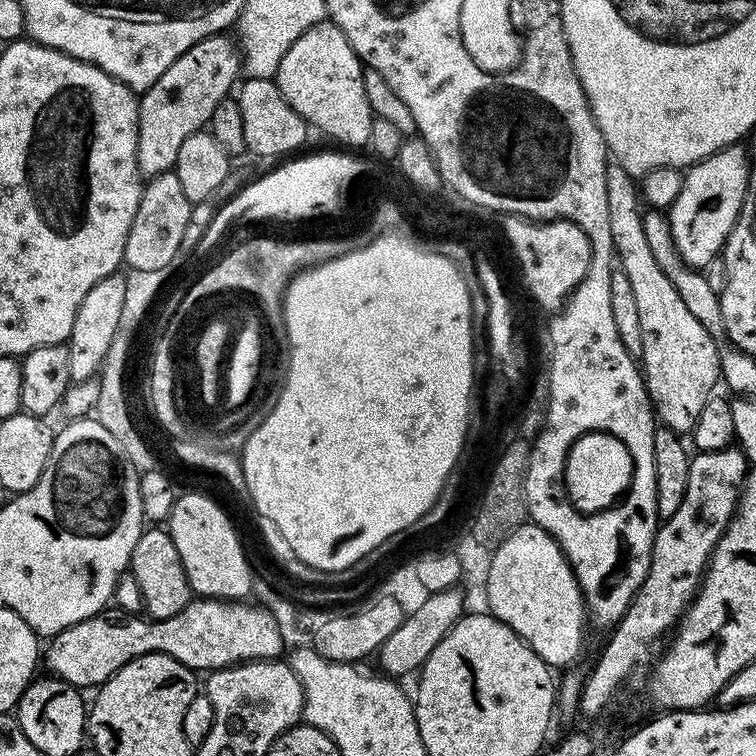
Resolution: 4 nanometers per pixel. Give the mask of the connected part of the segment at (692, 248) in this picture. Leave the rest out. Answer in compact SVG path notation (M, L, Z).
M744 146L723 148L713 156L707 156L691 165L683 173L681 192L667 209L674 246L692 269L706 269L704 267L715 256L717 259L723 253L724 243L728 241L728 235L742 210L742 202L748 189L748 175L753 165L748 161L747 150L740 147Z

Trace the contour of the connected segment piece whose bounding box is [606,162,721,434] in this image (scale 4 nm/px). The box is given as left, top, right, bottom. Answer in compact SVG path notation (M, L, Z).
M615 162L609 163L606 170L606 206L610 206L610 234L614 234L618 264L626 278L630 278L630 286L634 290L634 299L638 305L638 318L642 322L642 354L639 359L642 361L644 384L648 388L652 411L657 421L670 431L691 433L698 414L702 414L702 406L706 406L708 397L713 395L715 388L712 387L721 379L719 350L714 338L706 332L702 323L690 314L670 279L666 278L666 274L654 260L653 251L646 242L643 230L641 191L631 173L622 170L622 166Z

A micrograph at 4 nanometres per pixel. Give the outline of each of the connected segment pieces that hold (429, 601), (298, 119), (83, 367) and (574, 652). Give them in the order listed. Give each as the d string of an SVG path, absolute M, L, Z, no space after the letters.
M461 587L447 588L444 591L429 593L418 608L405 617L405 620L386 640L378 653L378 659L385 675L392 678L398 676L412 675L423 667L423 664L433 652L438 642L442 640L446 633L465 615L464 591Z
M245 79L239 85L238 99L242 106L246 149L249 153L253 152L256 156L284 156L280 158L288 158L303 149L300 147L303 146L308 132L310 133L310 125L304 121L302 114L298 114L298 110L294 110L294 106L290 106L290 102L286 102L275 79Z
M120 274L94 282L86 298L82 298L82 306L78 306L78 314L74 314L74 330L70 330L66 341L70 354L70 378L73 382L88 382L91 376L93 379L99 373L110 350L110 342L114 342L114 334L118 334L118 322L122 318L125 302L126 282Z
M526 522L514 530L492 552L489 572L489 606L491 615L497 616L510 630L514 630L556 670L564 670L580 656L584 648L584 624L586 628L586 609L584 596L576 581L576 575L564 557L563 550L542 530L531 522Z

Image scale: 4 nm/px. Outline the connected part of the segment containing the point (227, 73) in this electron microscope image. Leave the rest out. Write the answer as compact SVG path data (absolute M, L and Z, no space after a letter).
M228 34L211 36L190 46L190 50L139 97L138 170L141 177L151 178L173 171L182 142L207 129L210 114L214 114L218 102L229 99L231 92L228 91L237 87L242 76L242 57L237 41L230 37Z

